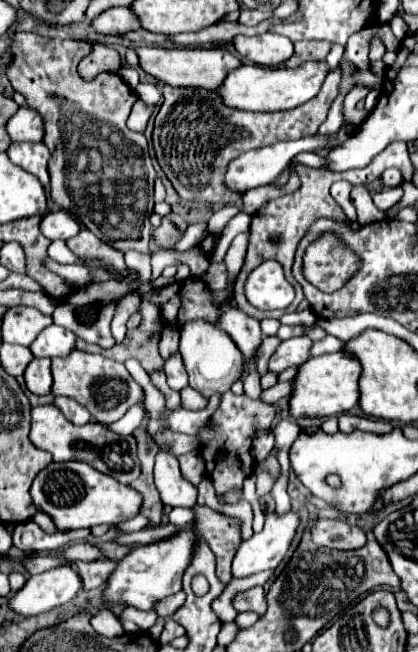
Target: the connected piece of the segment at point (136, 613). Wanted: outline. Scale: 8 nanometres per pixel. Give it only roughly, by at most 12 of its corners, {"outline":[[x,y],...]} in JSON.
{"outline":[[125,607],[123,621],[137,623],[143,631],[155,625],[155,611]]}

